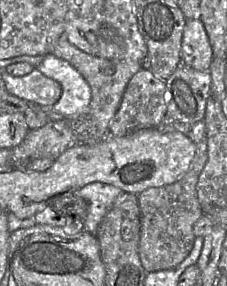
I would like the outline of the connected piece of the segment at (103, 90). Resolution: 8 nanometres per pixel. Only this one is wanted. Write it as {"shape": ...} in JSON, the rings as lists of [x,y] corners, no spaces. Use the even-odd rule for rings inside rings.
{"shape":[[[66,35],[60,37],[52,53],[69,62],[86,79],[91,88],[89,114],[102,131],[102,136],[110,136],[109,125],[120,106],[127,84],[145,64],[133,60],[105,59],[88,54],[70,43]]]}

